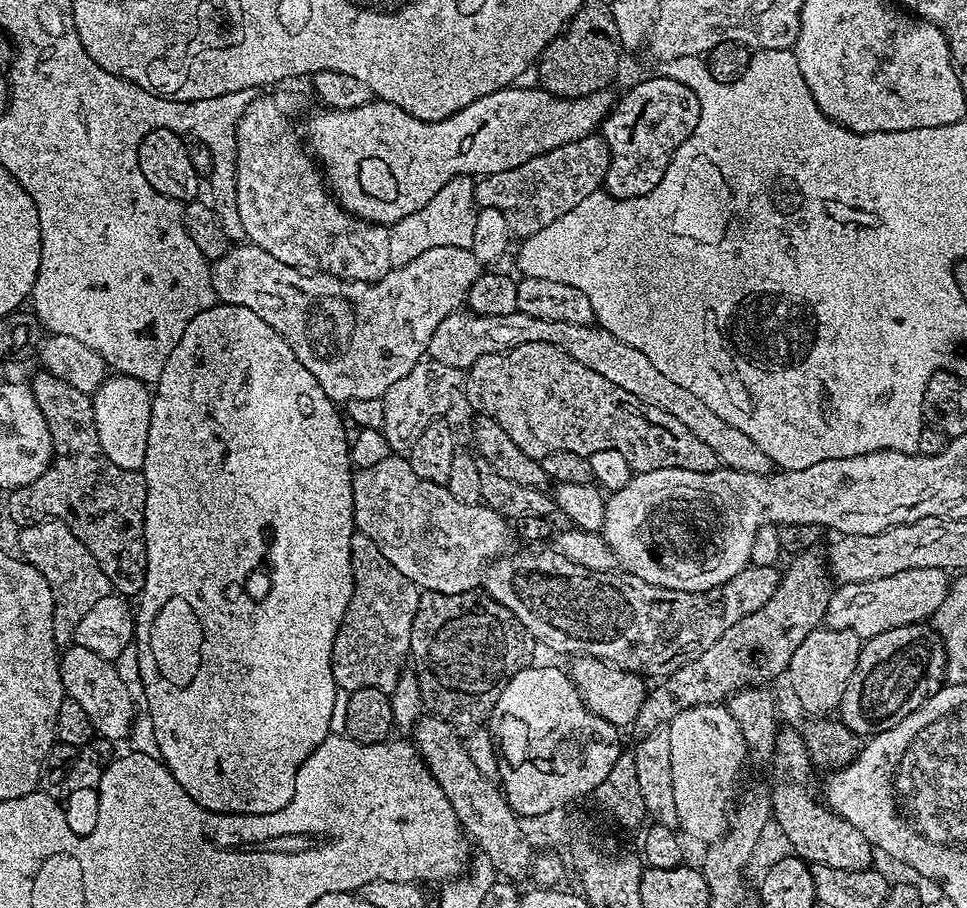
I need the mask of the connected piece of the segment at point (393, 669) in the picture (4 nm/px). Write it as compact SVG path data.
M359 534L353 535L352 538L352 577L356 583L352 591L352 601L332 647L332 677L337 689L344 694L363 688L377 688L391 694L402 675L404 660L406 664L412 650L410 634L414 626L414 614L418 610L421 589L417 588L414 582L410 582L410 578L406 578L402 570L397 570L389 562L386 554L382 554L382 550L378 550L378 546L370 542L370 538Z

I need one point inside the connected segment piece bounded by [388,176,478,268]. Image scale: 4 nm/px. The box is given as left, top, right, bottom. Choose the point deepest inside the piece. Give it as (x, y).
(448, 219)

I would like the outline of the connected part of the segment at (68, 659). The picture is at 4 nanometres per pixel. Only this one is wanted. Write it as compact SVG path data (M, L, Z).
M75 644L67 647L60 657L60 677L65 695L76 701L89 715L93 733L103 740L125 741L131 735L131 726L138 708L130 696L126 682L119 677L115 663Z

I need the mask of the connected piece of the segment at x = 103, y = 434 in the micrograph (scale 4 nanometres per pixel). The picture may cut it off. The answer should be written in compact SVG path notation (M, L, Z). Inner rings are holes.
M108 374L98 390L91 393L91 398L98 442L106 458L110 458L114 466L122 466L122 470L141 471L146 458L146 438L150 434L152 413L152 392L149 385L143 384L138 378Z

